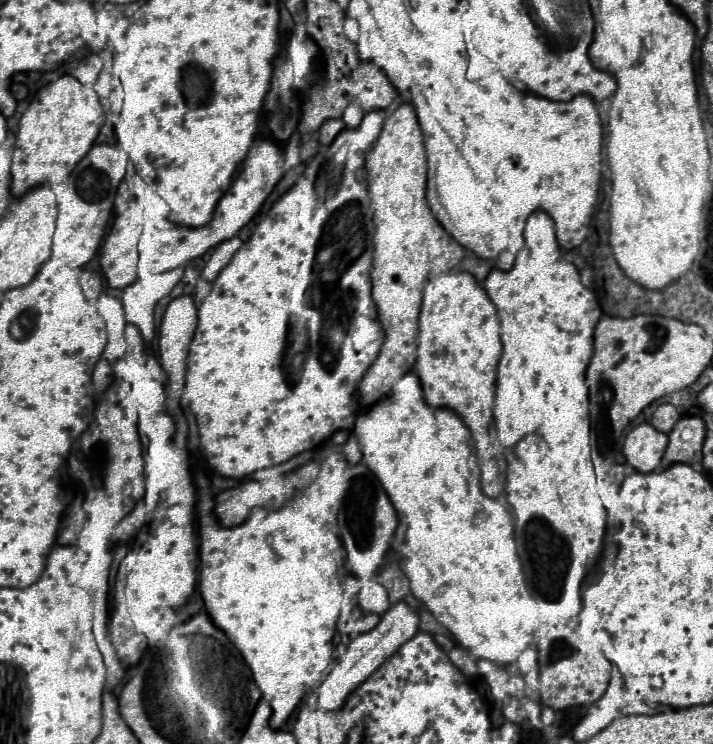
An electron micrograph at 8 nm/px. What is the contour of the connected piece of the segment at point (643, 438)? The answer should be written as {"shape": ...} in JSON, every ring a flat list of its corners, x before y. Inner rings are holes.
{"shape":[[640,423,624,437,622,451,636,471,650,473,660,467,667,445,666,433,660,433,650,423]]}

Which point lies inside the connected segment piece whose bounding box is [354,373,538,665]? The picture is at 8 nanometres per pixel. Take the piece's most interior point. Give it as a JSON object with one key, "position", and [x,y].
{"position":[458,547]}

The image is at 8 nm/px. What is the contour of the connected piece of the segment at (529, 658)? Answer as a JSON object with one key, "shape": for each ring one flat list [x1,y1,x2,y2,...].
{"shape":[[528,647,528,649,518,657,518,661,516,661,512,667,514,667,514,671,520,673,520,675,526,675,530,669,538,667,538,653,536,653,536,649,534,649,534,647]]}

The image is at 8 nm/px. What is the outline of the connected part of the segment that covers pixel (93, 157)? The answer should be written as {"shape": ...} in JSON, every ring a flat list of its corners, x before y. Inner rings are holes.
{"shape":[[94,145,88,151,88,155,76,165,72,175,66,181,52,187,52,191,58,197,58,223,52,243,52,257,64,259,76,267,86,265,94,257,102,243,108,219,112,215,116,189,124,179,126,165,126,151,112,145]]}

